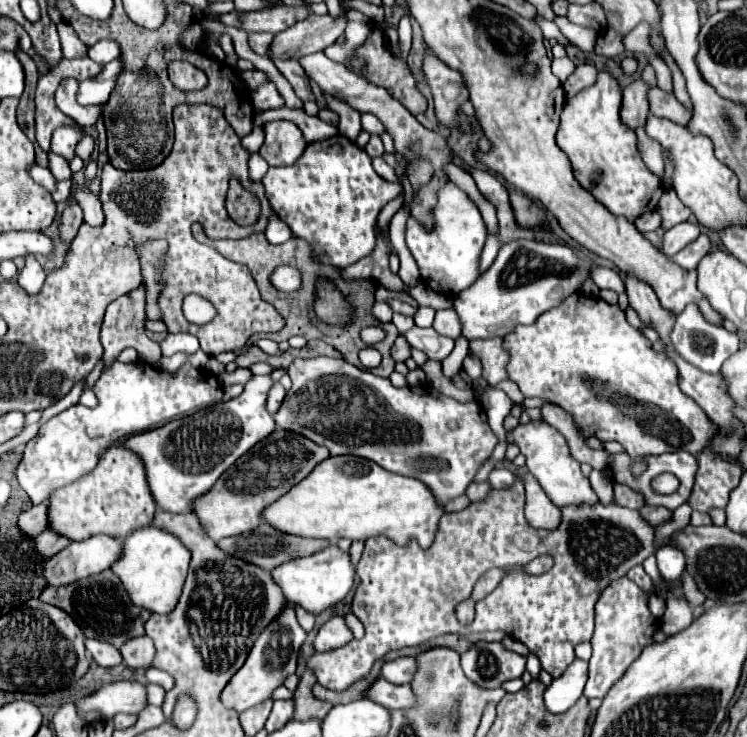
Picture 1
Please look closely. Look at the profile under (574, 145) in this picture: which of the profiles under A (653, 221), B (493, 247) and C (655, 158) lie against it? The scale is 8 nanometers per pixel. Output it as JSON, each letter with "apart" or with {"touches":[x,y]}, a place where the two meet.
{"A":{"touches":[644,212]},"B":"apart","C":{"touches":[642,160]}}

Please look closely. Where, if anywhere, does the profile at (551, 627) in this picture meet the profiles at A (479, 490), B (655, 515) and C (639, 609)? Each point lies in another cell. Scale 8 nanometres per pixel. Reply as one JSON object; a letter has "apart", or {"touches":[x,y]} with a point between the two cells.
{"A":{"touches":[484,498]},"B":{"touches":[644,520]},"C":{"touches":[597,601]}}

